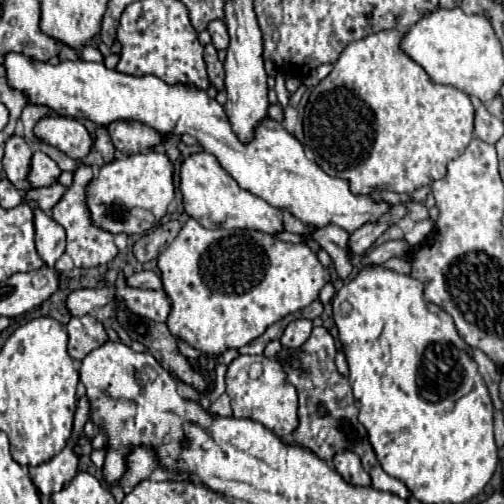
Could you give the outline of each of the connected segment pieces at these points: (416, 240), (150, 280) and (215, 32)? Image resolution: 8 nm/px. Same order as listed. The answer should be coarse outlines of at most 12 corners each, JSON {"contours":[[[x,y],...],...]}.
{"contours":[[[417,221],[403,241],[419,245],[435,231],[435,221]],[[155,271],[129,277],[139,289],[159,289],[163,283]],[[215,19],[207,27],[215,49],[229,43],[225,21]]]}

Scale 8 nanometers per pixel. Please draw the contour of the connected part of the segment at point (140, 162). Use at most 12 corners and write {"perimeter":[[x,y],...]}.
{"perimeter":[[165,153],[113,159],[85,189],[91,223],[113,235],[105,207],[145,209],[159,221],[175,197]]}

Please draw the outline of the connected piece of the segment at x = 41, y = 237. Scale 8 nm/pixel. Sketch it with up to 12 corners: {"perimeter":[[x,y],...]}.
{"perimeter":[[35,209],[35,243],[47,267],[65,253],[65,231]]}

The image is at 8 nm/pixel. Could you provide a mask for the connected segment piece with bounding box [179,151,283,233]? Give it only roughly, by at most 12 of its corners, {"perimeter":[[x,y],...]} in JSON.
{"perimeter":[[211,153],[181,161],[185,213],[205,229],[281,231],[279,209]]}

